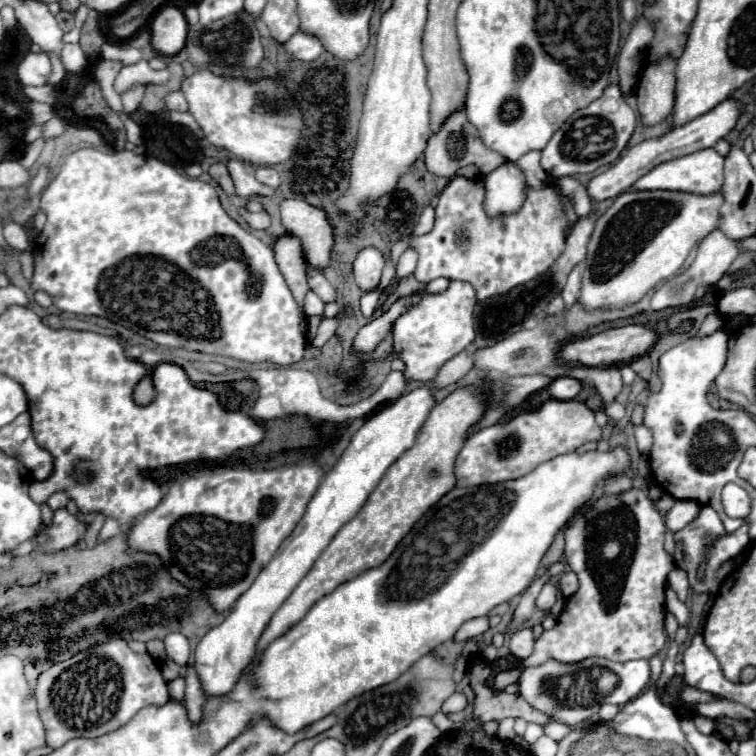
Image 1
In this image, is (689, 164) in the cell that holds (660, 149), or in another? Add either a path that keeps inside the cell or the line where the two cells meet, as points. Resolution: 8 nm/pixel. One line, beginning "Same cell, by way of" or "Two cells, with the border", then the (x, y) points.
Two cells, with the border (646, 173), (653, 169), (654, 166), (659, 165), (659, 163), (670, 161), (670, 158), (682, 157), (701, 149), (712, 148)

